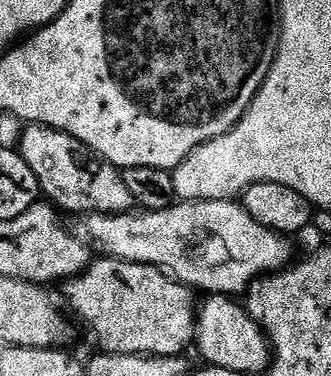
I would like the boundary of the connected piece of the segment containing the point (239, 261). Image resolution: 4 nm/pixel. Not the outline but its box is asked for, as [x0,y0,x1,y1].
[85,200,295,297]

